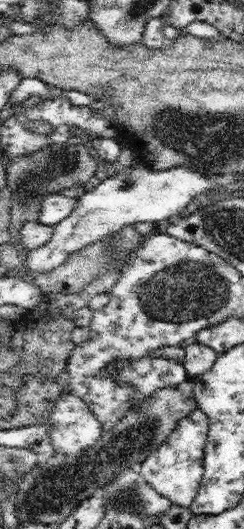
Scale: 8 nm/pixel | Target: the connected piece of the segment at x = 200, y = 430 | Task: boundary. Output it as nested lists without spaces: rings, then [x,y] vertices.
[[[200,408],[195,409],[188,417],[180,419],[166,442],[139,465],[143,480],[158,494],[166,497],[169,504],[182,508],[189,507],[197,496],[204,475],[202,451],[206,447],[208,431],[208,416]]]

